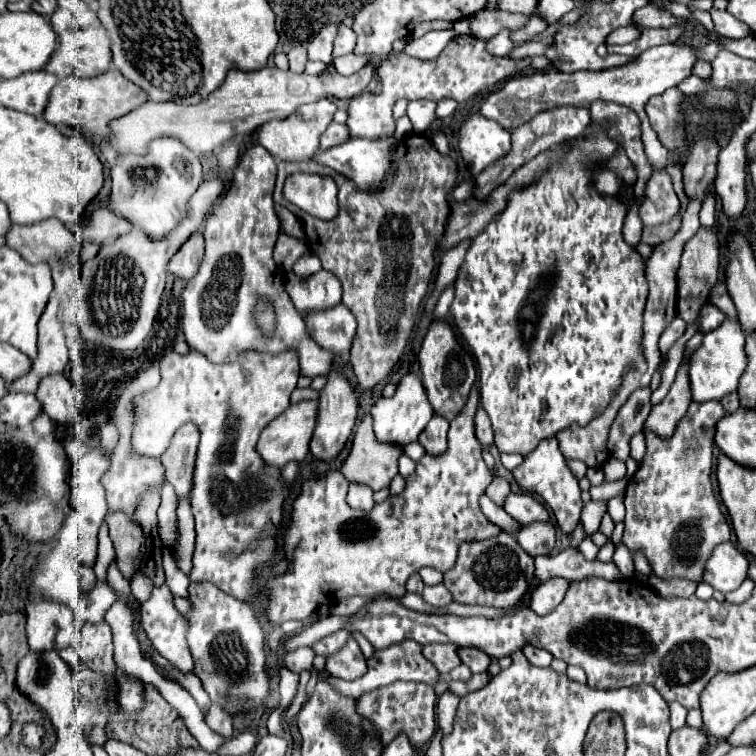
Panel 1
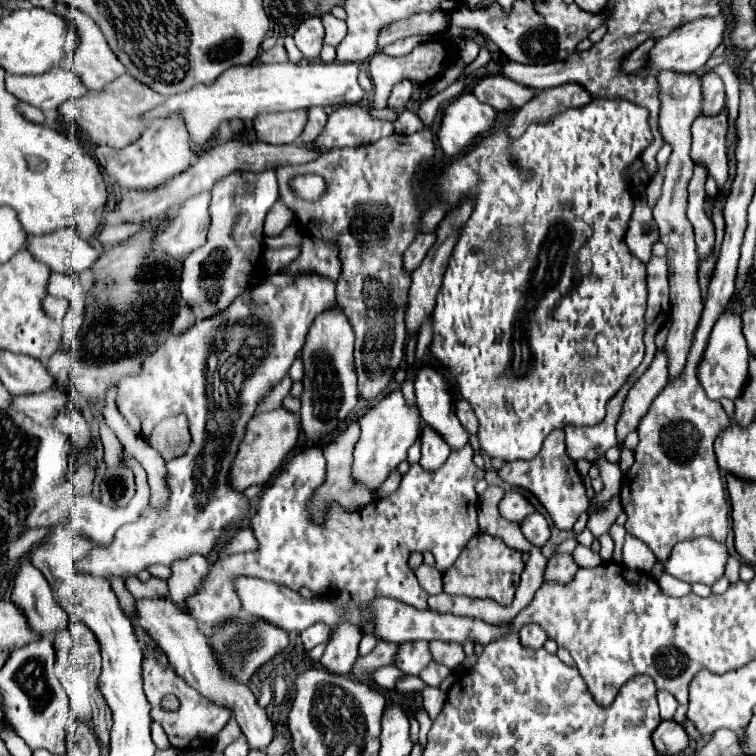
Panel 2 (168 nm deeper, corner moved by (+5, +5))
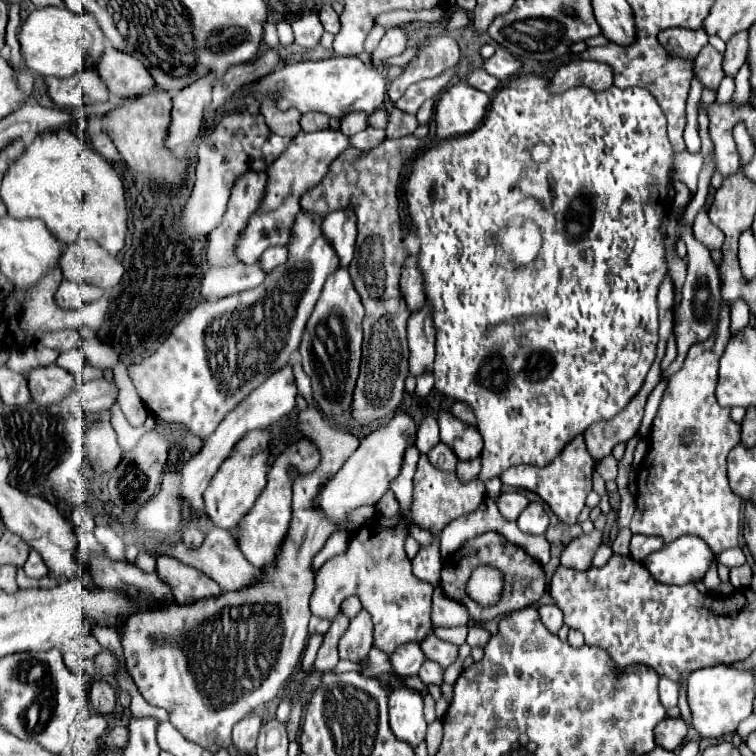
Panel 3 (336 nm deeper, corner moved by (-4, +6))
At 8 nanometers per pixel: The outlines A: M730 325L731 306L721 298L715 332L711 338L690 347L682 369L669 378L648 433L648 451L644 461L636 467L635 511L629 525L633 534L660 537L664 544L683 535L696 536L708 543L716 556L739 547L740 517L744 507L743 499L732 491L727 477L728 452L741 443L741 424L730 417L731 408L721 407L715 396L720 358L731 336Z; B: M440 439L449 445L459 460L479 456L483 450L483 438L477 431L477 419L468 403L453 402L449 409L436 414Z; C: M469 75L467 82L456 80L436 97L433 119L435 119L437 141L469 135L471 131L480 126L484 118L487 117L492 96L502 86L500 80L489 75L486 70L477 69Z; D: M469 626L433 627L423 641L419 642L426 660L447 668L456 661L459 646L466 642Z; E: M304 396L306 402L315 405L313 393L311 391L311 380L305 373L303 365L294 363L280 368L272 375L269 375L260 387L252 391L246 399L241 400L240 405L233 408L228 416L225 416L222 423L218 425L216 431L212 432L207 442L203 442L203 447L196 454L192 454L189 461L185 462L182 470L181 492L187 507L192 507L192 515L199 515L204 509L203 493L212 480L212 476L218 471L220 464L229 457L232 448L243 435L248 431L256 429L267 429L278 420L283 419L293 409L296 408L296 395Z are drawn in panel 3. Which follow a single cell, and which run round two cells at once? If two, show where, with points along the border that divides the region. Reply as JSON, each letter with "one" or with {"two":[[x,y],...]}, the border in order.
{"A":"one","B":{"two":[[448,409],[462,421],[476,426]]},"C":{"two":[[466,82],[479,90],[491,97]]},"D":{"two":[[431,634],[433,633],[444,641],[449,641],[458,646]]},"E":{"two":[[291,365],[294,379],[297,393]]}}

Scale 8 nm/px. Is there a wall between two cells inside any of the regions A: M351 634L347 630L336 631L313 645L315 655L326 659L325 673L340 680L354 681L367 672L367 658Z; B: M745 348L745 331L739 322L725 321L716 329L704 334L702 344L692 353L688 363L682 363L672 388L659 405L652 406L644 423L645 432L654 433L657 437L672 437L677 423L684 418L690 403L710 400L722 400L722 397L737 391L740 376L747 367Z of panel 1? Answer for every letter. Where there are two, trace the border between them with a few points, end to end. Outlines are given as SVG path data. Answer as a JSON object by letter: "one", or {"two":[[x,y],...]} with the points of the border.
{"A":{"two":[[350,636],[342,648],[325,657]]},"B":{"two":[[688,363],[688,388],[692,402]]}}

